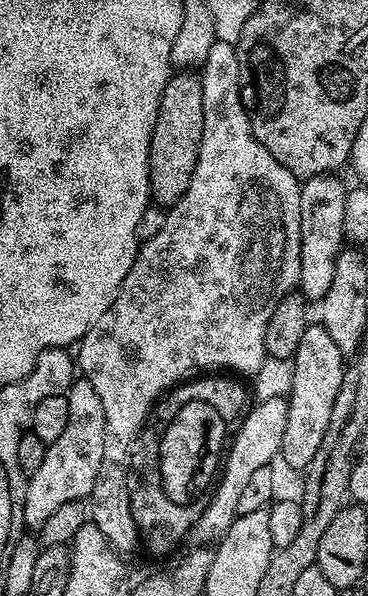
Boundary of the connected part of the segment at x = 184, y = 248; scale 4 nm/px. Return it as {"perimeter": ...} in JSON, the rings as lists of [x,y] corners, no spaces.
{"perimeter":[[[218,39],[209,47],[209,55],[205,55],[199,78],[201,79],[201,99],[205,111],[205,127],[199,144],[197,155],[197,167],[193,167],[193,179],[189,179],[189,187],[176,205],[167,209],[165,227],[153,235],[153,239],[142,242],[139,246],[139,254],[135,256],[133,267],[129,267],[129,275],[125,275],[125,283],[121,283],[121,291],[117,291],[117,299],[89,327],[82,341],[78,342],[77,369],[82,380],[93,383],[93,391],[101,398],[101,407],[105,407],[105,455],[101,455],[100,470],[97,471],[96,482],[93,483],[89,496],[90,520],[105,535],[105,539],[114,547],[115,552],[120,555],[131,553],[140,544],[139,528],[134,525],[133,515],[130,514],[130,495],[126,486],[127,476],[130,475],[131,448],[139,437],[139,432],[145,428],[145,419],[155,407],[156,401],[168,390],[175,388],[180,382],[194,378],[200,371],[234,371],[236,374],[248,373],[254,375],[262,367],[265,358],[265,327],[269,327],[269,315],[281,303],[281,299],[287,293],[296,292],[299,276],[301,275],[301,199],[299,191],[301,188],[300,178],[294,177],[253,135],[251,120],[243,106],[241,91],[239,90],[239,76],[241,67],[237,59],[237,51],[234,45],[225,43]]]}

